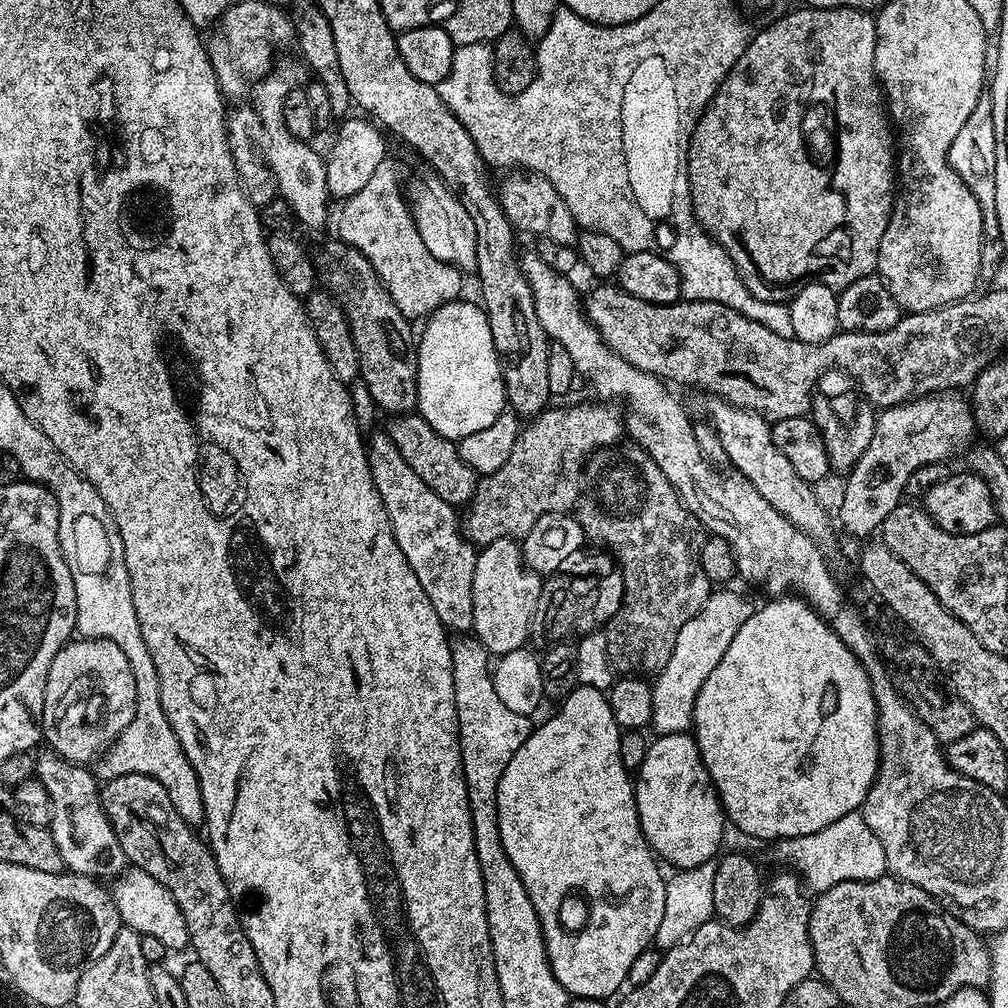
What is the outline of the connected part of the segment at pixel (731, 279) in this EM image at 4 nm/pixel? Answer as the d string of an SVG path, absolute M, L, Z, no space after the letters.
M660 232L656 252L669 260L678 270L687 299L718 302L722 306L730 306L730 310L738 310L738 314L754 322L762 322L766 330L774 330L774 334L782 334L782 338L795 337L794 321L790 316L788 304L759 300L757 296L750 294L728 251L717 244L707 232L696 234L696 244L692 244L690 238L682 236L680 232Z

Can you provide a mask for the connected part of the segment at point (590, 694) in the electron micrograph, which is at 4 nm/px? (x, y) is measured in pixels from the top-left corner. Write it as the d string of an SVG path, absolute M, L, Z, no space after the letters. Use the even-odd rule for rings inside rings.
M576 686L561 706L544 725L537 727L526 738L526 742L510 758L506 770L500 779L496 791L494 805L495 827L498 829L500 847L504 849L507 863L511 864L520 876L520 881L526 886L528 897L540 919L540 928L544 931L544 949L548 951L548 961L552 967L554 978L573 997L585 1000L603 1001L603 996L612 996L624 984L628 971L636 964L636 959L644 952L644 947L651 945L656 939L656 931L662 922L664 903L667 901L666 880L660 877L661 865L658 857L652 851L644 832L640 829L640 815L636 809L636 793L634 780L629 769L625 768L620 753L620 738L622 728L616 722L609 697L596 686Z

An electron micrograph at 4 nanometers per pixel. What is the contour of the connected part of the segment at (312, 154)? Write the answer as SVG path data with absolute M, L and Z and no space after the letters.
M293 58L285 64L277 63L263 80L257 80L251 93L250 104L256 109L256 119L262 129L262 136L268 139L266 159L270 170L276 178L279 199L285 200L292 207L292 212L308 228L320 228L328 220L328 203L330 197L326 186L325 157L320 156L307 140L294 138L290 130L286 130L286 122L282 114L282 106L286 94L290 90L301 87L305 83L306 68L299 59Z

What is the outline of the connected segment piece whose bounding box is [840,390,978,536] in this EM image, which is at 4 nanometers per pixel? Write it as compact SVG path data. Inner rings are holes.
M956 390L933 392L930 396L919 396L916 400L895 404L893 408L885 408L877 415L874 438L870 440L866 454L862 454L862 458L847 475L844 493L840 496L840 524L850 535L868 536L875 528L876 531L883 529L890 510L894 510L902 503L908 480L918 469L927 464L951 461L953 459L951 456L955 452L963 453L973 443L972 435L977 435L978 432L976 419L972 416L971 403L960 396L963 395Z

